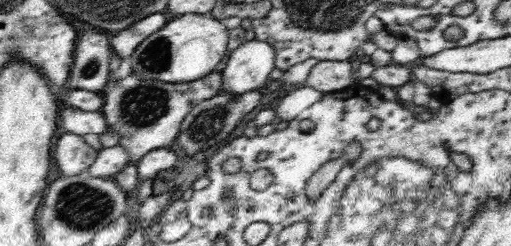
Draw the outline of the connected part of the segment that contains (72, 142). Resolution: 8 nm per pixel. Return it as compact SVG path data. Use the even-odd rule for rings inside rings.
M74 133L63 134L56 142L54 160L65 176L77 176L88 172L97 161L98 150Z

